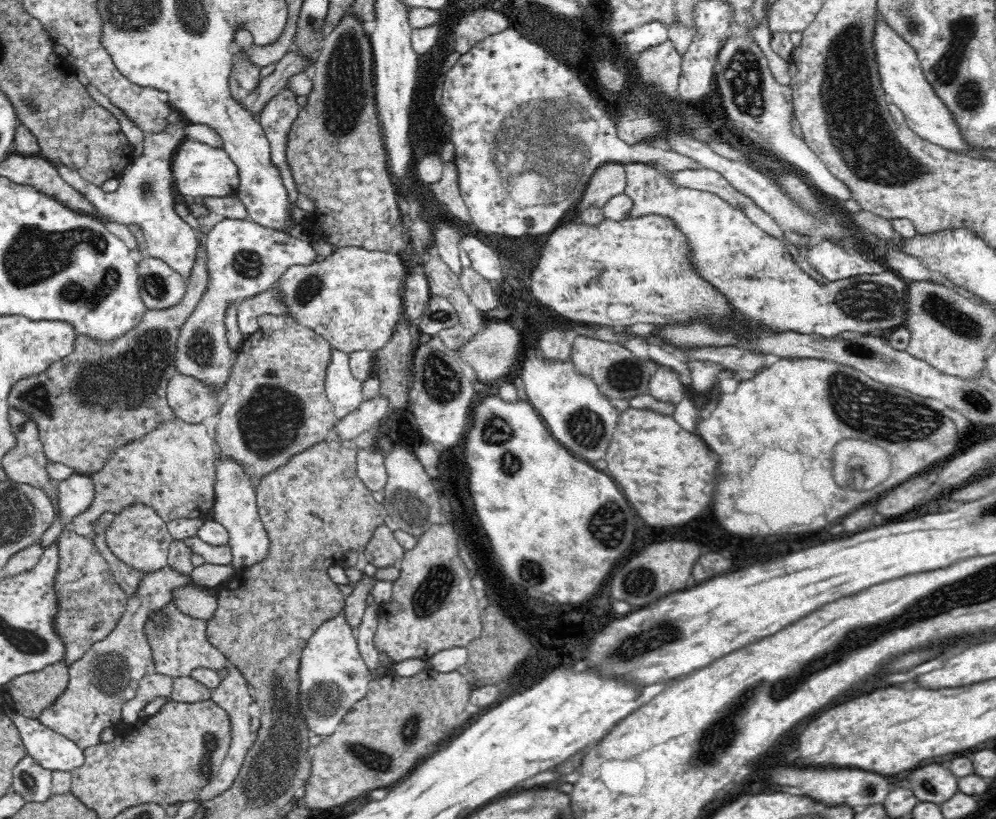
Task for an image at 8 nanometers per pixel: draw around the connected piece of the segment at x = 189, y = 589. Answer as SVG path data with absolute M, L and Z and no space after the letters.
M194 582L178 586L172 593L172 601L180 611L197 619L208 622L216 612L218 593L196 585Z

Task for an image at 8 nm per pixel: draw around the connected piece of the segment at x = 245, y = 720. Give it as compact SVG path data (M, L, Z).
M229 665L230 670L229 677L225 677L221 680L221 683L212 690L212 701L216 702L216 705L221 706L227 711L231 722L231 745L229 746L226 758L220 767L220 772L208 783L203 786L199 792L199 802L207 799L213 799L216 795L222 794L225 790L228 790L232 786L232 783L236 780L237 774L240 772L241 763L244 762L247 752L251 749L255 738L252 737L250 731L250 712L248 707L255 702L254 698L248 693L248 684L245 680L245 676L239 671L238 668Z

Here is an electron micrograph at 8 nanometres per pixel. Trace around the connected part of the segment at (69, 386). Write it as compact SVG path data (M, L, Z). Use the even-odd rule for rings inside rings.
M199 244L197 246L197 257L196 264L192 269L192 274L187 281L187 287L185 290L185 295L181 298L181 301L177 303L176 306L165 308L164 310L146 310L143 318L138 323L136 328L129 330L125 335L113 339L110 342L96 341L91 339L87 335L77 335L75 342L75 349L69 354L68 357L64 357L60 361L56 361L48 369L44 370L43 373L38 373L35 376L30 376L24 378L22 381L18 381L11 388L9 393L8 402L12 409L23 410L28 413L30 417L33 418L33 422L36 423L38 430L40 430L40 441L42 449L44 450L44 455L49 461L60 462L70 469L82 473L85 475L94 474L98 470L103 469L103 466L110 460L110 456L114 453L120 446L128 445L132 441L137 441L146 434L152 433L156 428L158 428L165 421L172 421L175 414L167 403L167 384L170 378L172 378L176 373L175 360L176 360L176 349L177 340L180 336L181 326L188 320L188 317L195 311L197 304L200 299L204 296L206 286L208 284L208 271L206 271L207 265L204 244Z

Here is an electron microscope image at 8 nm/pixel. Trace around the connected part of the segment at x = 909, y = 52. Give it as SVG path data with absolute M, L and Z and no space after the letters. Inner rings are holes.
M881 18L876 23L874 46L882 88L884 88L889 102L894 103L904 113L906 127L915 136L930 142L932 145L941 146L955 153L980 156L980 154L975 154L977 150L970 149L962 140L961 129L958 128L953 114L949 112L945 101L937 96L936 91L926 80L915 49Z

